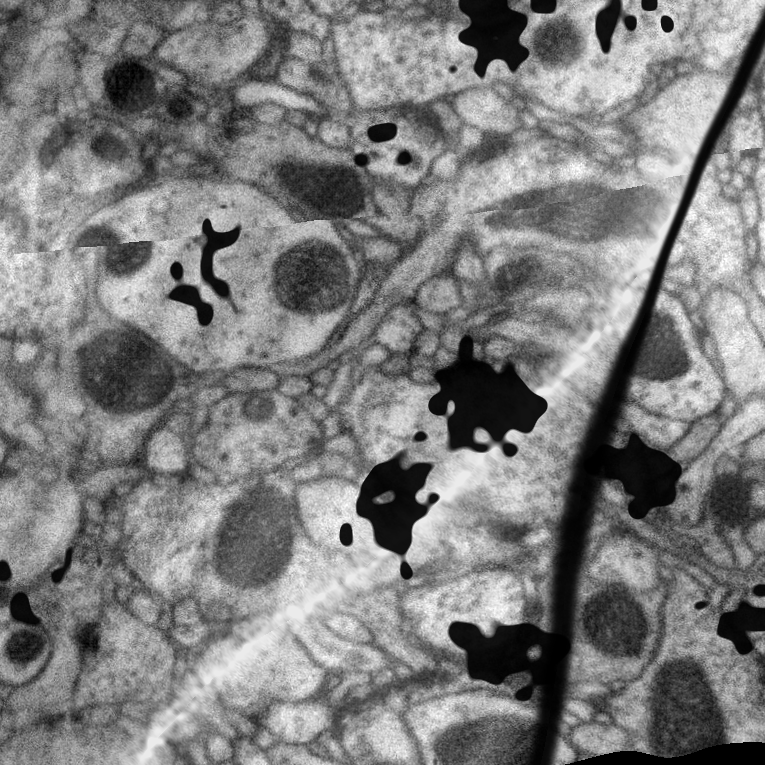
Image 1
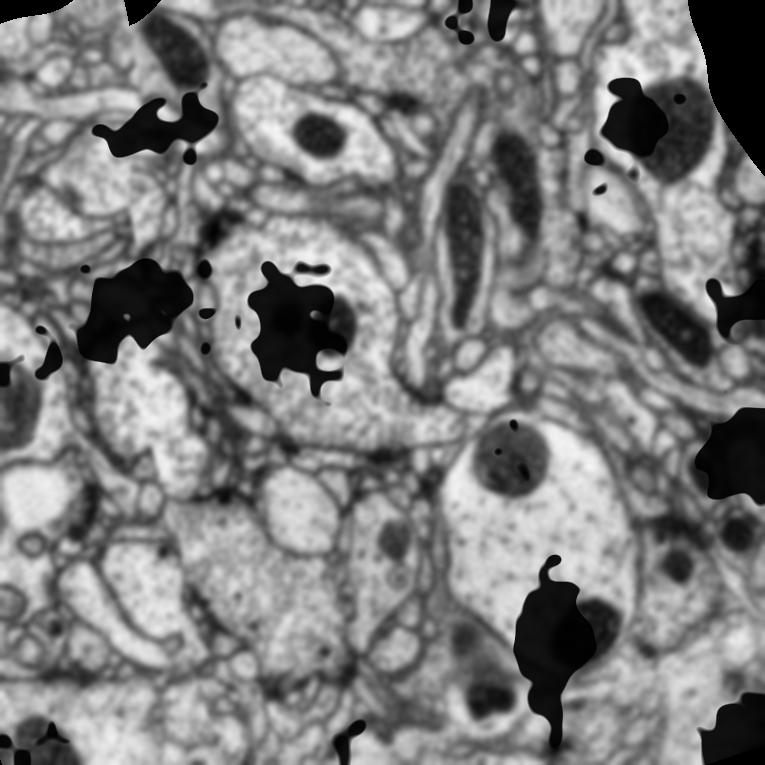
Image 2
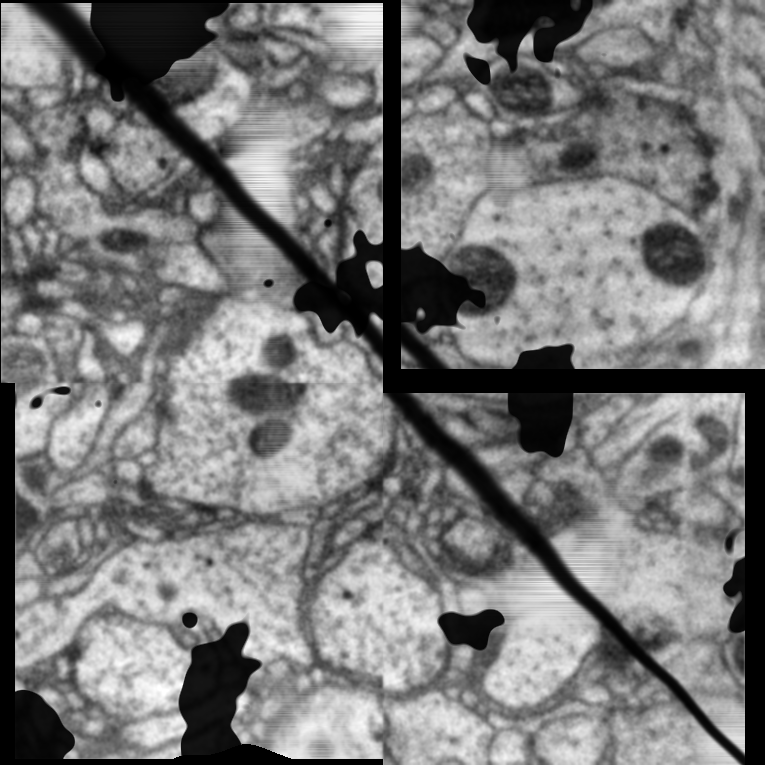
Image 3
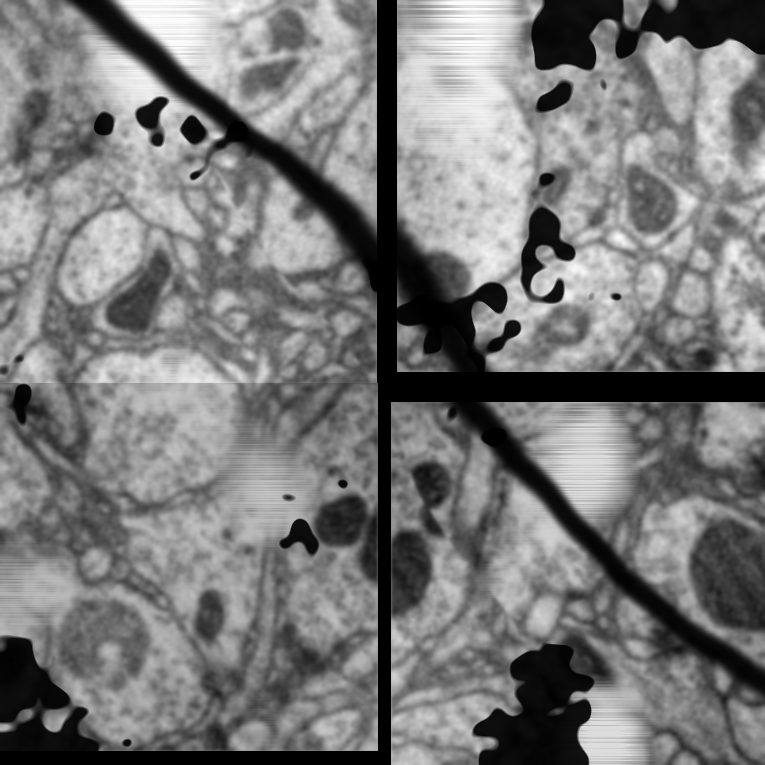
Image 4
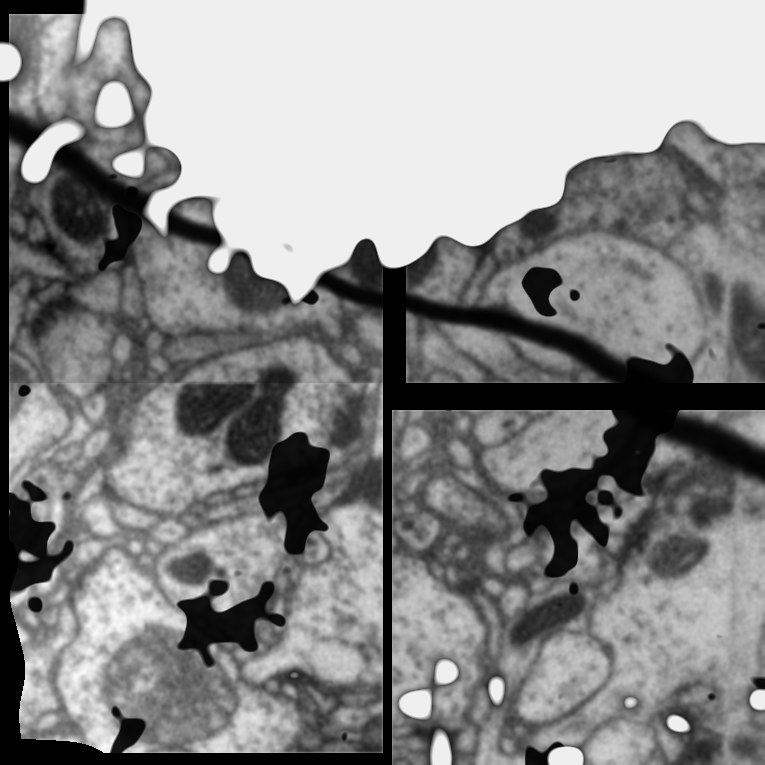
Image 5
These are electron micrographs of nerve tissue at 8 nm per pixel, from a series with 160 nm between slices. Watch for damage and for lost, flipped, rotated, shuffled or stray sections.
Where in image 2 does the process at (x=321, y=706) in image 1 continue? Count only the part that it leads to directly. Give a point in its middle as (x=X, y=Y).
(x=79, y=585)

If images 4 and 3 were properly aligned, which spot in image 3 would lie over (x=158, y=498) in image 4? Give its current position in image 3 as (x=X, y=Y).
(x=311, y=617)

